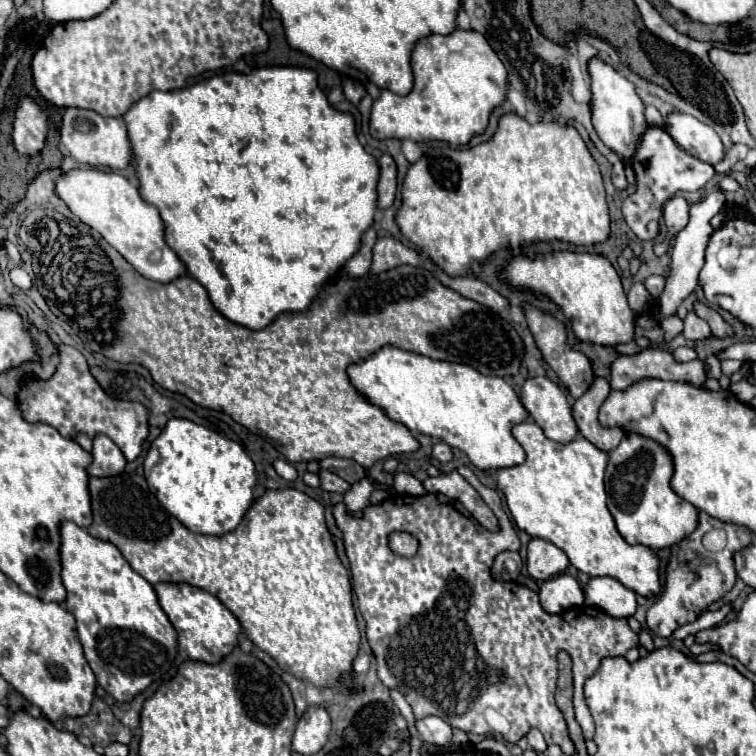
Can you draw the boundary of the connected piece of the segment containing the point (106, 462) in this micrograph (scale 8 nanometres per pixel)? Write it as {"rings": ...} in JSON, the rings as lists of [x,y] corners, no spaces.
{"rings":[[[97,435],[93,439],[93,463],[89,467],[91,477],[105,477],[105,475],[119,475],[127,465],[125,455],[121,449],[105,435]]]}

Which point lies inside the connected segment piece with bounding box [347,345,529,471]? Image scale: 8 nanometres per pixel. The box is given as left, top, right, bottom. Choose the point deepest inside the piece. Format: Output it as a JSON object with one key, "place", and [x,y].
{"place":[455,403]}

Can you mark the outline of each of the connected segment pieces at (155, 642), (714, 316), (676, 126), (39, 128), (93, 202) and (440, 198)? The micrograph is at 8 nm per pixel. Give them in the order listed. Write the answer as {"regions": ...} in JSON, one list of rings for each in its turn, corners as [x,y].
{"regions":[[[[65,521],[61,525],[61,567],[63,585],[67,589],[65,607],[77,619],[81,645],[99,685],[121,703],[133,701],[133,697],[143,693],[151,683],[163,679],[177,657],[177,631],[161,609],[153,585],[131,569],[113,543],[91,537],[73,521]]],[[[695,301],[693,309],[695,309],[695,313],[697,313],[701,319],[705,319],[705,321],[711,325],[711,333],[713,333],[715,337],[727,339],[727,337],[733,335],[733,327],[731,327],[715,309],[711,309],[711,307],[707,307],[707,305],[699,303],[699,301]]],[[[679,111],[671,113],[665,123],[665,131],[675,139],[681,149],[709,165],[715,165],[725,157],[725,147],[713,127],[701,123],[691,115]]],[[[21,97],[15,109],[13,141],[21,155],[37,155],[45,147],[49,131],[49,113],[41,109],[31,97]]],[[[73,169],[57,179],[57,195],[67,203],[71,213],[95,229],[111,247],[115,247],[145,279],[171,283],[185,277],[187,267],[165,241],[165,225],[159,211],[141,199],[139,189],[119,173],[99,169]]],[[[509,113],[509,115],[501,117],[499,129],[497,129],[497,133],[493,135],[491,141],[475,145],[469,151],[449,151],[449,145],[427,143],[423,159],[419,159],[417,163],[413,163],[409,167],[409,171],[405,175],[405,181],[403,181],[403,191],[401,193],[403,193],[403,205],[401,205],[399,213],[397,213],[397,225],[399,225],[401,233],[413,245],[417,245],[421,251],[425,251],[427,255],[433,255],[431,261],[435,265],[439,265],[451,277],[469,275],[471,273],[471,263],[483,263],[485,259],[489,259],[499,249],[517,249],[517,247],[525,247],[525,245],[535,243],[535,241],[537,243],[563,241],[563,243],[573,243],[573,245],[595,245],[595,243],[607,241],[609,233],[611,233],[609,207],[607,207],[607,199],[605,199],[603,177],[601,177],[601,171],[599,171],[599,165],[591,157],[589,149],[585,147],[583,139],[579,137],[577,129],[573,129],[571,125],[557,123],[557,121],[551,121],[549,125],[545,125],[543,121],[539,121],[537,125],[529,125],[525,119]]]]}

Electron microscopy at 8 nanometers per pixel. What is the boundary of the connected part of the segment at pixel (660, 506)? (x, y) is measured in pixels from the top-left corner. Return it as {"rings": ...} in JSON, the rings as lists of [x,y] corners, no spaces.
{"rings":[[[627,433],[609,453],[609,465],[605,471],[607,503],[619,533],[629,545],[647,545],[659,551],[679,543],[697,529],[699,511],[671,489],[671,477],[673,459],[669,451],[639,433]]]}

